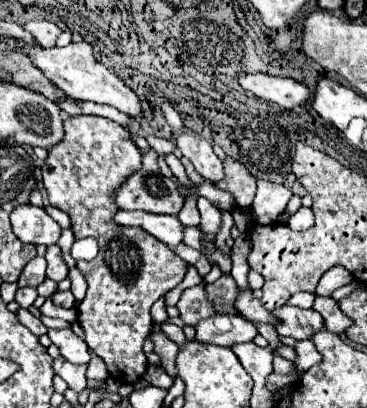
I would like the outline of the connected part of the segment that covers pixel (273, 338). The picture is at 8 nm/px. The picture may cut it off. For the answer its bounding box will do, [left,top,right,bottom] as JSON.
[255,324,283,354]

